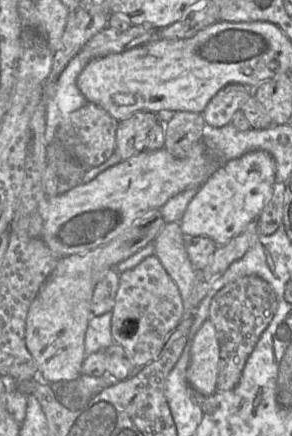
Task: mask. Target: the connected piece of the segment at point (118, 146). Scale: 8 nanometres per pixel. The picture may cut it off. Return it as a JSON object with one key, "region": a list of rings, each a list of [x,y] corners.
{"region":[[[138,111],[120,121],[116,131],[115,150],[127,160],[145,150],[150,130],[159,123],[156,113]]]}

